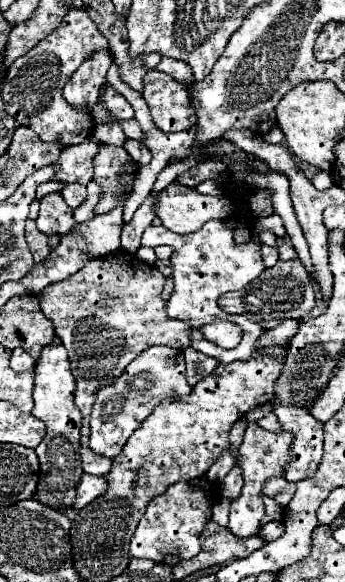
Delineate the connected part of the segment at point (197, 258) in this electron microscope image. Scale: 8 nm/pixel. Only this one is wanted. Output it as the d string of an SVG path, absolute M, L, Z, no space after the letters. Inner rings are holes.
M233 174L229 178L229 184L225 186L225 196L233 200L235 204L235 212L237 212L237 218L227 218L227 220L213 220L213 222L207 222L203 224L201 230L193 232L193 234L175 234L171 230L167 230L165 226L149 226L143 234L143 246L155 248L155 246L161 246L161 244L169 244L175 248L175 254L173 254L173 262L177 264L177 274L173 274L173 280L175 280L175 292L173 296L169 298L167 302L167 314L171 318L177 318L177 320L185 320L193 326L191 330L191 348L219 360L219 362L235 362L235 360L249 360L253 358L253 350L255 350L255 344L257 344L257 338L265 332L259 324L251 322L251 320L245 320L243 316L235 316L235 314L225 314L217 300L221 294L225 292L231 292L231 290L241 290L245 288L251 280L255 280L263 270L263 260L261 260L261 240L255 238L255 234L251 234L249 242L245 244L235 244L233 240L233 230L235 226L249 226L249 196L253 194L253 186L249 186L243 178L243 174ZM215 320L231 320L235 324L241 326L243 330L243 340L239 342L239 346L235 350L223 350L219 348L217 344L213 342L207 342L205 336L199 332L199 326L203 324L209 324L209 322L215 322Z

